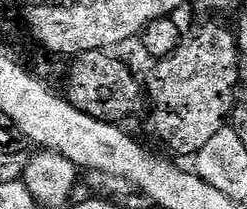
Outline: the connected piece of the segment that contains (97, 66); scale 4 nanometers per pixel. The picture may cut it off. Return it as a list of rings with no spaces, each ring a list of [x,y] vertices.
[[[103,50],[90,51],[85,54],[78,55],[71,59],[72,67],[68,70],[68,91],[66,97],[74,108],[78,108],[82,112],[86,112],[86,116],[94,116],[103,122],[123,123],[123,118],[128,118],[131,114],[136,114],[140,109],[143,111],[146,106],[146,90],[136,79],[136,74],[123,62],[120,58],[111,58],[111,53]]]

